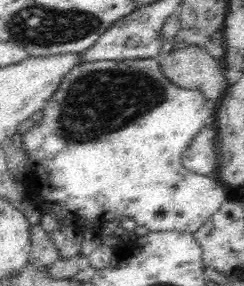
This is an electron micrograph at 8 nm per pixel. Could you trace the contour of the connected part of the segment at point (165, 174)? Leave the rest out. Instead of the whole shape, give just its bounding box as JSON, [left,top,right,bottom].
[21,59,226,259]

